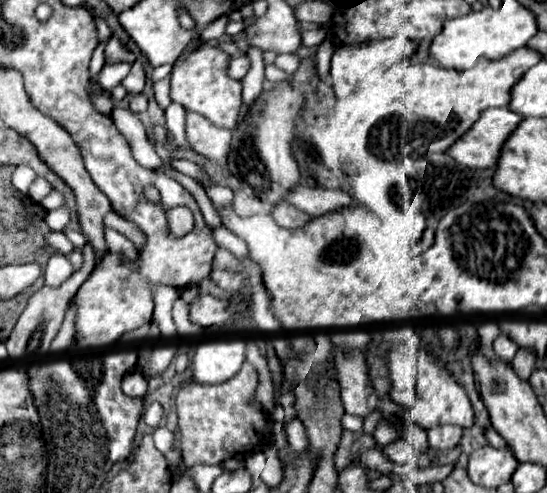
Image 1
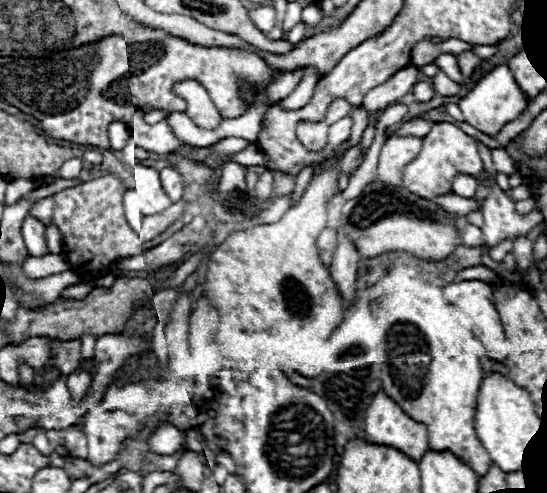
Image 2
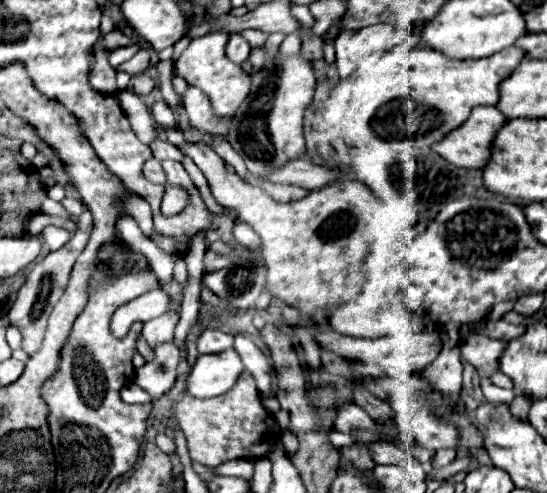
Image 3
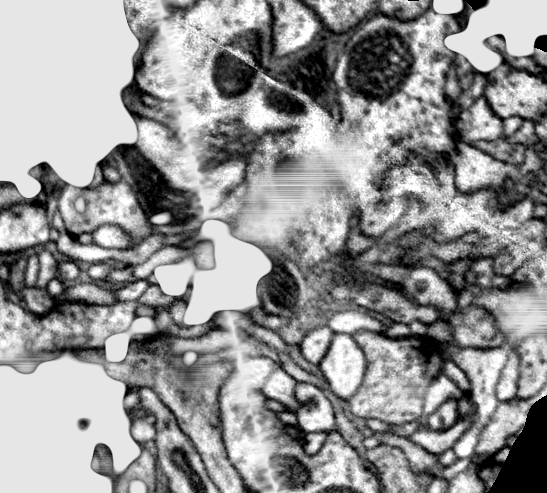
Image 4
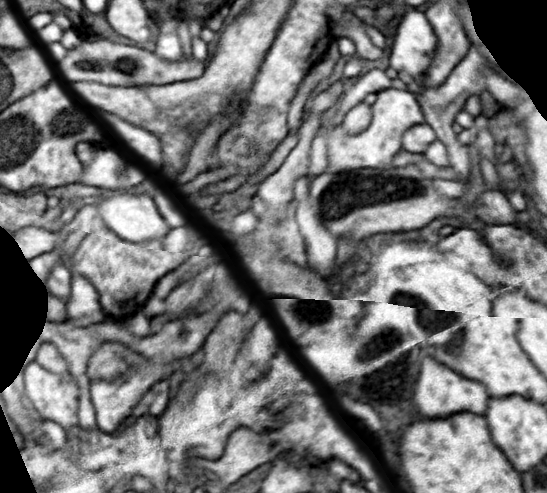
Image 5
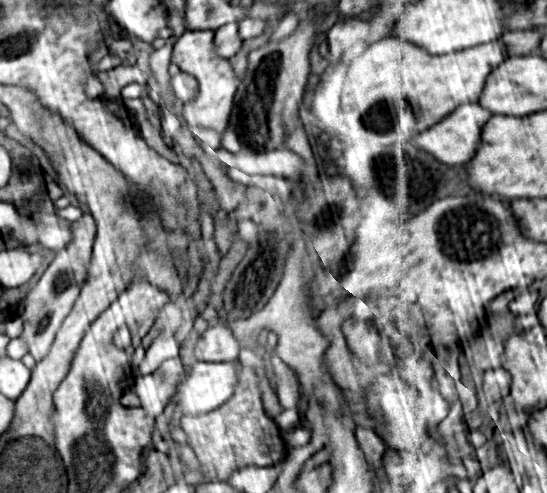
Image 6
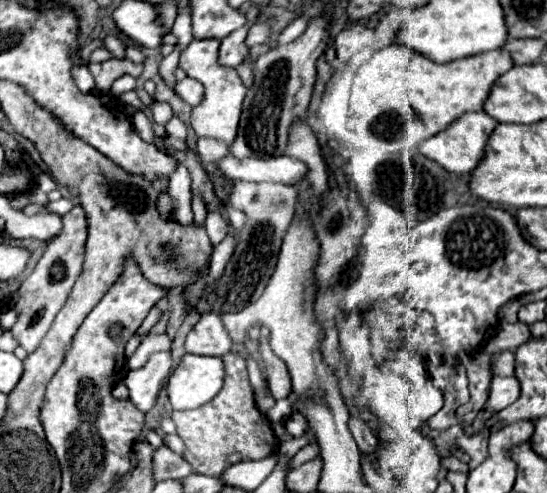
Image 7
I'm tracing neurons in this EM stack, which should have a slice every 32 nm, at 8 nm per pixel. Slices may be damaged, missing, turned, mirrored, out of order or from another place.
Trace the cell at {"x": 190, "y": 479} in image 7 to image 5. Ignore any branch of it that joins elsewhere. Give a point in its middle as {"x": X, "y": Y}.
{"x": 57, "y": 282}

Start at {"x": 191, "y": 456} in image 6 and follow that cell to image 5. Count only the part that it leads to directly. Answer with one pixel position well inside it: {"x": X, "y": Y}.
{"x": 75, "y": 237}

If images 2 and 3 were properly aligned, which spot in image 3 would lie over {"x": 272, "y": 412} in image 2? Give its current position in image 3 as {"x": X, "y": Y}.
{"x": 452, "y": 258}

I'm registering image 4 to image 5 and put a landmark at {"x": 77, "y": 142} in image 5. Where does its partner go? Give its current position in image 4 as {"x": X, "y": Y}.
{"x": 306, "y": 457}

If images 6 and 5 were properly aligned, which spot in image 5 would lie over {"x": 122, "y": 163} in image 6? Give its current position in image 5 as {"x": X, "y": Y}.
{"x": 269, "y": 72}

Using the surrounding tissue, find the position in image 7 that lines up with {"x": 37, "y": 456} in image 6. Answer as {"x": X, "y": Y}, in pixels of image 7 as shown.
{"x": 30, "y": 449}

